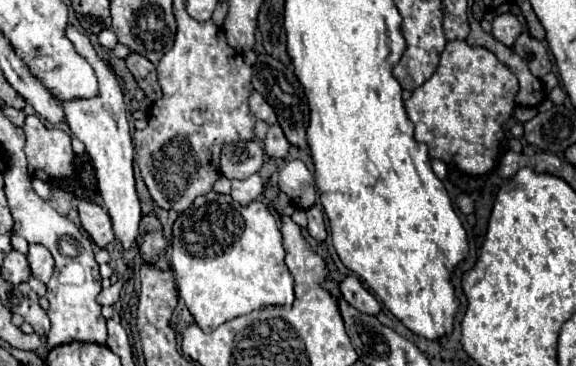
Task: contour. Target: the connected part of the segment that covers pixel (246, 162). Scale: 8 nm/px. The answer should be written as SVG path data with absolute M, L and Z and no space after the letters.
M236 141L222 149L220 171L228 179L246 179L260 171L264 151L258 141Z

